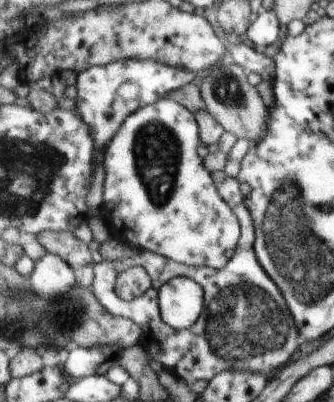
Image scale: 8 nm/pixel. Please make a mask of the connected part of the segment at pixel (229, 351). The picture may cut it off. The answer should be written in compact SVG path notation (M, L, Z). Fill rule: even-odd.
M212 172L219 191L228 204L238 215L242 226L242 237L238 243L238 249L235 250L234 257L230 259L225 267L215 269L211 266L190 266L176 262L175 260L166 258L161 254L155 254L149 250L135 253L130 258L120 260L101 260L94 263L94 280L91 289L95 297L107 308L114 316L129 318L138 323L143 330L142 343L147 348L147 353L154 361L158 361L163 365L163 369L169 370L181 378L190 386L195 381L207 380L210 382L219 373L227 370L237 370L242 372L269 373L273 369L279 369L283 365L289 363L289 359L293 357L293 353L299 349L300 329L298 323L291 313L286 297L279 284L268 274L268 271L259 263L257 253L254 248L256 242L256 227L254 217L251 215L250 209L246 206L243 197L242 187L238 178L231 177L223 172ZM135 266L144 267L153 280L154 287L151 287L145 295L134 300L124 300L119 297L116 292L116 283L121 272L134 268ZM178 276L187 276L188 278L197 280L204 289L206 309L196 324L191 329L178 330L171 327L170 324L162 318L162 308L160 303L161 287L171 279Z

